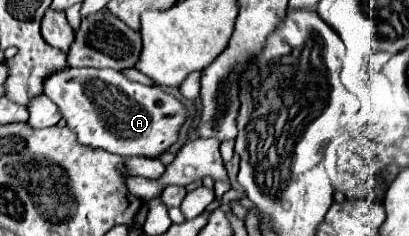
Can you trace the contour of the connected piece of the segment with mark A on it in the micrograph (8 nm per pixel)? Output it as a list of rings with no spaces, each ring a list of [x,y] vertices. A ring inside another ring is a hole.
[[[64,68],[56,70],[44,78],[42,92],[58,106],[68,128],[76,132],[78,142],[94,148],[104,148],[118,156],[160,156],[168,146],[178,138],[178,130],[186,118],[186,110],[174,96],[166,94],[158,86],[142,86],[130,82],[116,70],[98,70],[98,68]]]

